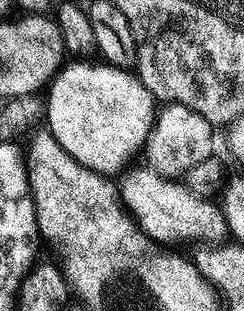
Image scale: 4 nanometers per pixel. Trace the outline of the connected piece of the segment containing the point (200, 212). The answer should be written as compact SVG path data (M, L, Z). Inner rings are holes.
M149 168L129 170L121 175L120 202L147 239L155 238L155 243L166 244L162 242L178 242L181 238L190 242L199 238L199 243L206 244L227 237L226 221L215 201L205 202L205 197L187 190L181 181L168 179Z

